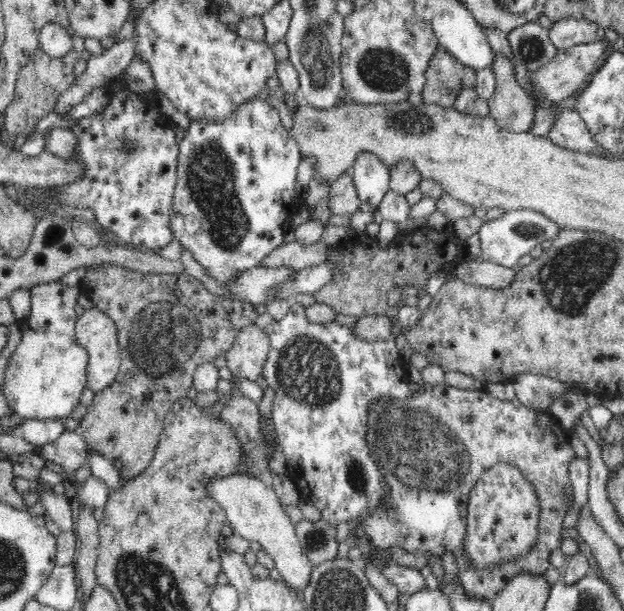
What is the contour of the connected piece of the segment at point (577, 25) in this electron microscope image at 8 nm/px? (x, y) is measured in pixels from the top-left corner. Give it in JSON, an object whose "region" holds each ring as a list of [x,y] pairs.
{"region":[[[567,17],[553,22],[552,28],[549,29],[549,38],[558,50],[563,50],[575,44],[589,44],[594,40],[602,40],[604,30],[598,23],[582,18]]]}

